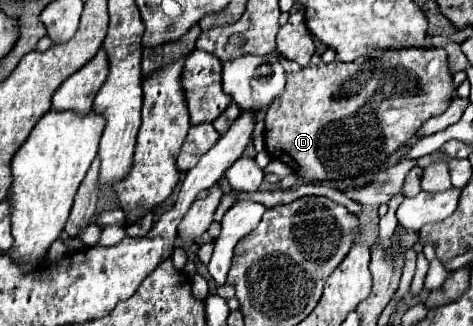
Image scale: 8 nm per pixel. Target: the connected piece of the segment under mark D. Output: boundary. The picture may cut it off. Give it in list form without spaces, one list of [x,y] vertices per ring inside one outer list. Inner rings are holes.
[[[444,48],[376,50],[354,62],[334,60],[330,64],[318,62],[308,66],[298,66],[286,58],[280,58],[280,62],[286,70],[286,88],[264,118],[266,152],[270,158],[288,164],[308,182],[348,180],[378,170],[398,150],[408,148],[420,126],[428,118],[442,114],[456,92]]]

